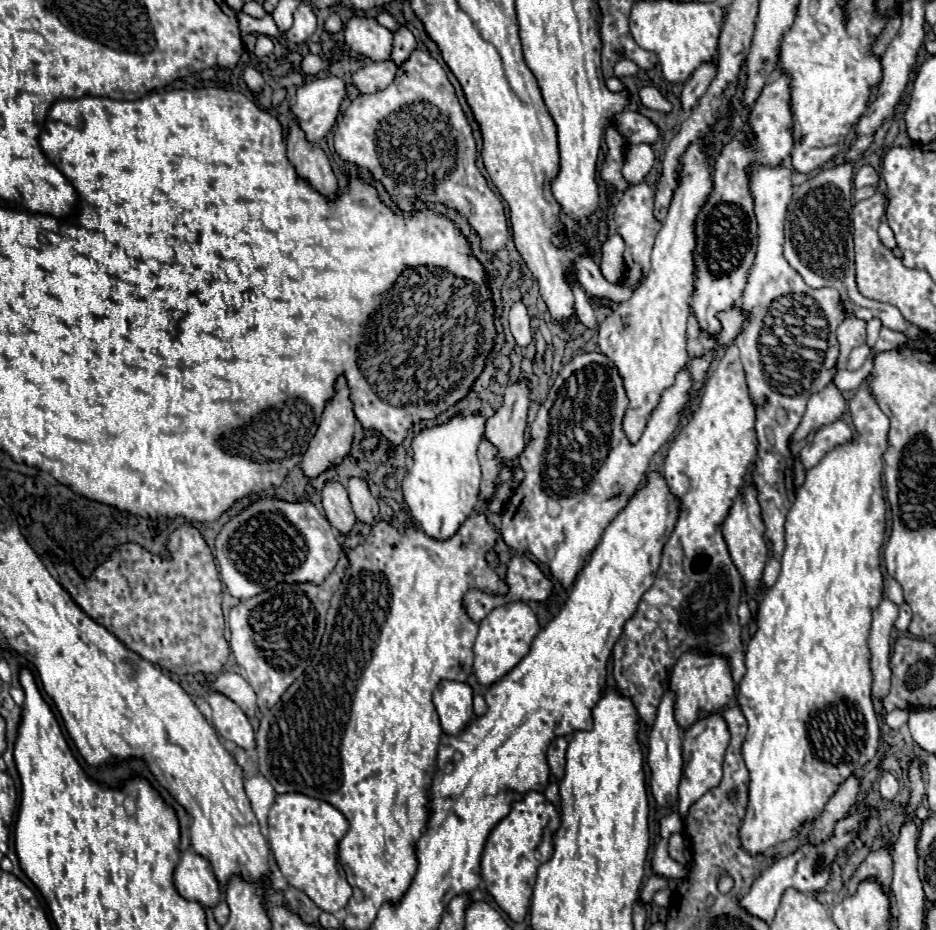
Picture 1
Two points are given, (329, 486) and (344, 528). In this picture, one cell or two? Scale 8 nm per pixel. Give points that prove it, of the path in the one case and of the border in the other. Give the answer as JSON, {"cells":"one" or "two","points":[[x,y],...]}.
{"cells":"one","points":[[346,525]]}

